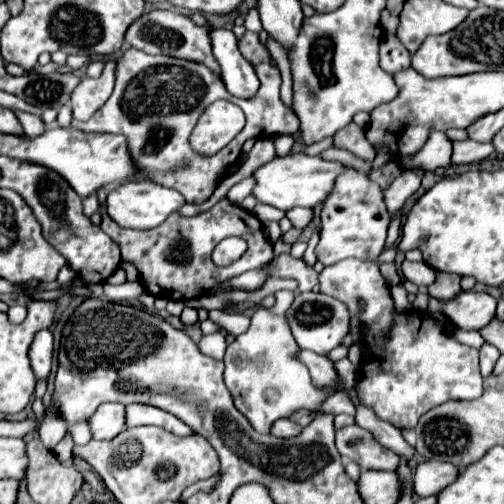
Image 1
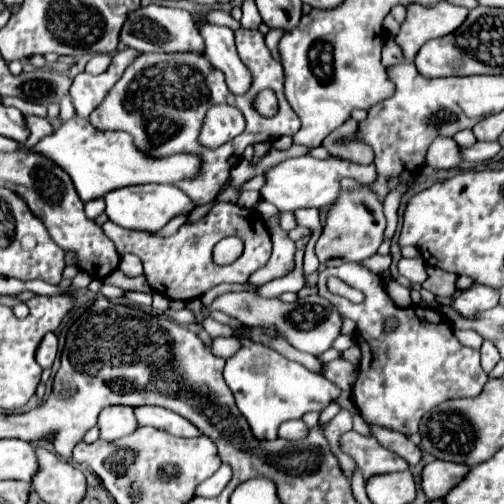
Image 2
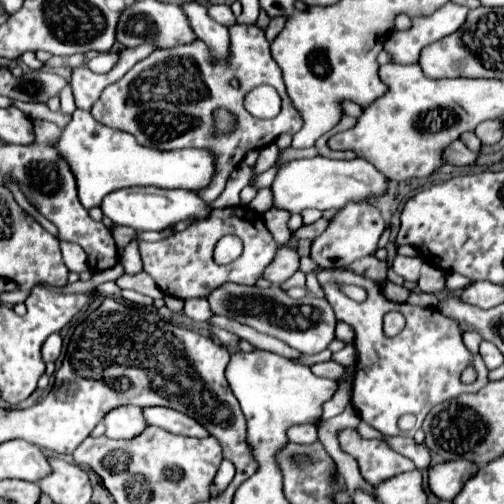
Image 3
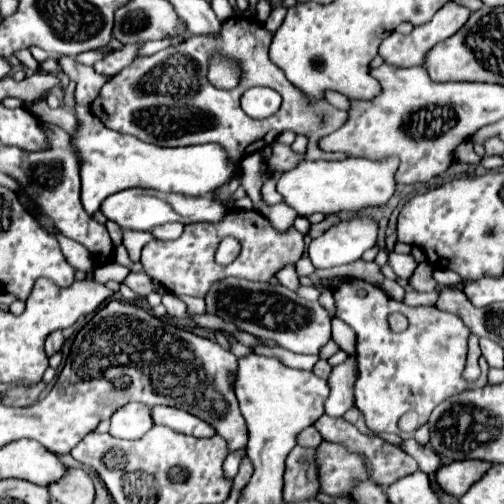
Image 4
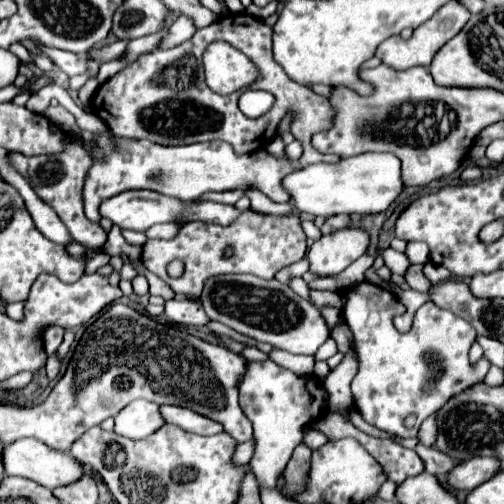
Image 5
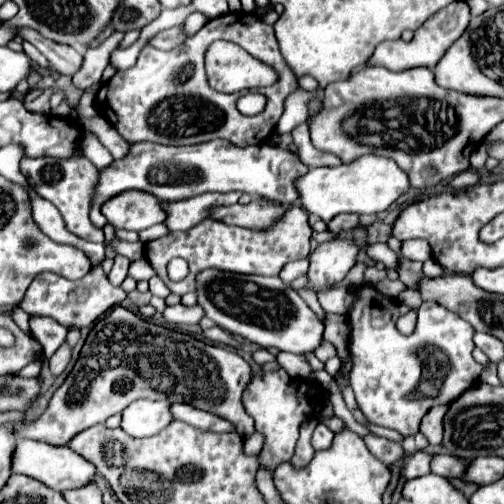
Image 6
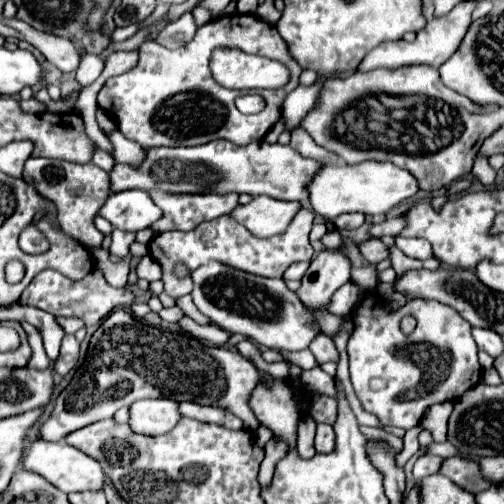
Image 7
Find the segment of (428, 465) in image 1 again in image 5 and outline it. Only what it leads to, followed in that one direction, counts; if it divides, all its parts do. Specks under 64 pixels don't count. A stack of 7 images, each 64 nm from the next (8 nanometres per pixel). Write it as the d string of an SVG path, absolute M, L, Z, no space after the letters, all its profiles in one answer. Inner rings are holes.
M472 458L468 462L456 464L448 472L446 480L454 490L470 492L472 488L480 486L490 476L494 476L494 472L498 472L498 466L500 466L500 462L496 458Z

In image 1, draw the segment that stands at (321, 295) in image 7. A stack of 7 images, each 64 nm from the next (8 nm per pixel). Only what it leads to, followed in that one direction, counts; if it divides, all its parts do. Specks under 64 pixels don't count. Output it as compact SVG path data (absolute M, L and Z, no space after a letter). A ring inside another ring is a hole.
M346 166L346 170L336 176L336 184L332 192L322 202L320 212L322 228L320 228L320 242L316 246L316 258L328 266L336 264L344 258L358 258L358 260L376 260L386 248L386 230L390 224L390 214L384 204L382 188L370 180L368 174Z

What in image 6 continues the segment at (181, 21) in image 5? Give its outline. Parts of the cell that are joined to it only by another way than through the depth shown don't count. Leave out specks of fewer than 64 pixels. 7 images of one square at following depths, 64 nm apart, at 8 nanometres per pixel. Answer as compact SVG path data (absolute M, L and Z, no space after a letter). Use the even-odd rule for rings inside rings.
M193 12L183 22L183 29L190 37L200 30L207 21L208 18L201 12Z

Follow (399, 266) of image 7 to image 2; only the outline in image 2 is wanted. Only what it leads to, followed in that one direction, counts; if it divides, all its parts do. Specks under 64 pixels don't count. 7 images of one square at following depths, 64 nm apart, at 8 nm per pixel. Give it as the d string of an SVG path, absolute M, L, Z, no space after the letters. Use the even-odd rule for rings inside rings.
M428 266L428 280L422 284L422 288L430 290L438 298L452 298L458 292L456 280L458 280L458 276Z

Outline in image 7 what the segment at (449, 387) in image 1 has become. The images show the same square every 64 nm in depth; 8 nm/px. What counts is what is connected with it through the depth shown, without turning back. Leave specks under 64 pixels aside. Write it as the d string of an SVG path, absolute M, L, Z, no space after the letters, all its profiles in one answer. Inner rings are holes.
M366 292L360 306L352 314L354 332L348 340L348 356L350 356L350 378L352 386L356 390L356 396L362 404L362 408L370 414L374 414L382 426L398 426L404 430L410 430L420 424L422 414L438 402L448 402L460 398L468 388L476 386L482 376L482 368L478 364L478 348L470 334L470 324L454 310L444 308L444 304L436 300L412 300L406 306L392 310L384 304L382 298L378 298L374 292ZM412 314L416 318L416 330L406 336L400 332L398 324L400 318Z

